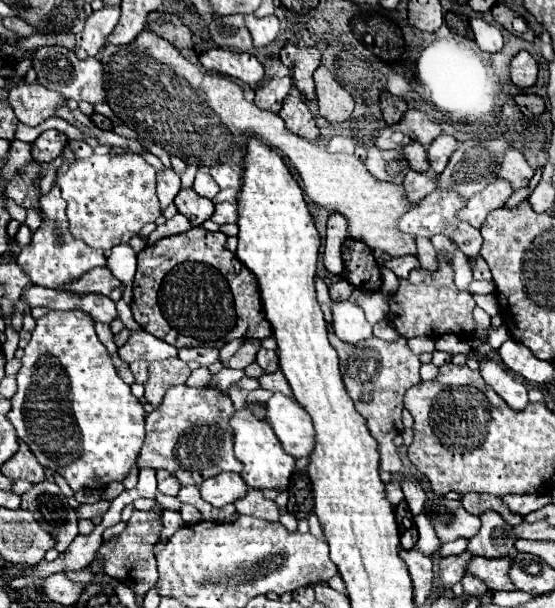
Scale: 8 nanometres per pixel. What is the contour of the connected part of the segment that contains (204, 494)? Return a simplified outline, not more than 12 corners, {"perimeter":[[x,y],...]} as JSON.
{"perimeter":[[221,472],[201,484],[201,498],[215,508],[245,496],[239,474]]}

